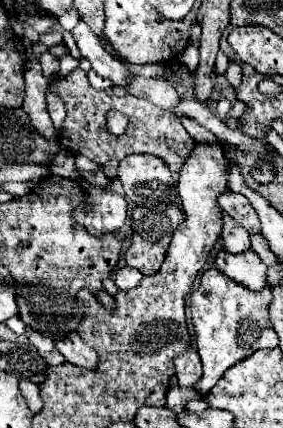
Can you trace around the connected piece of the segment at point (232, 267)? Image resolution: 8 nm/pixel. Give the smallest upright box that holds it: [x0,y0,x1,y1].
[214,248,266,290]

